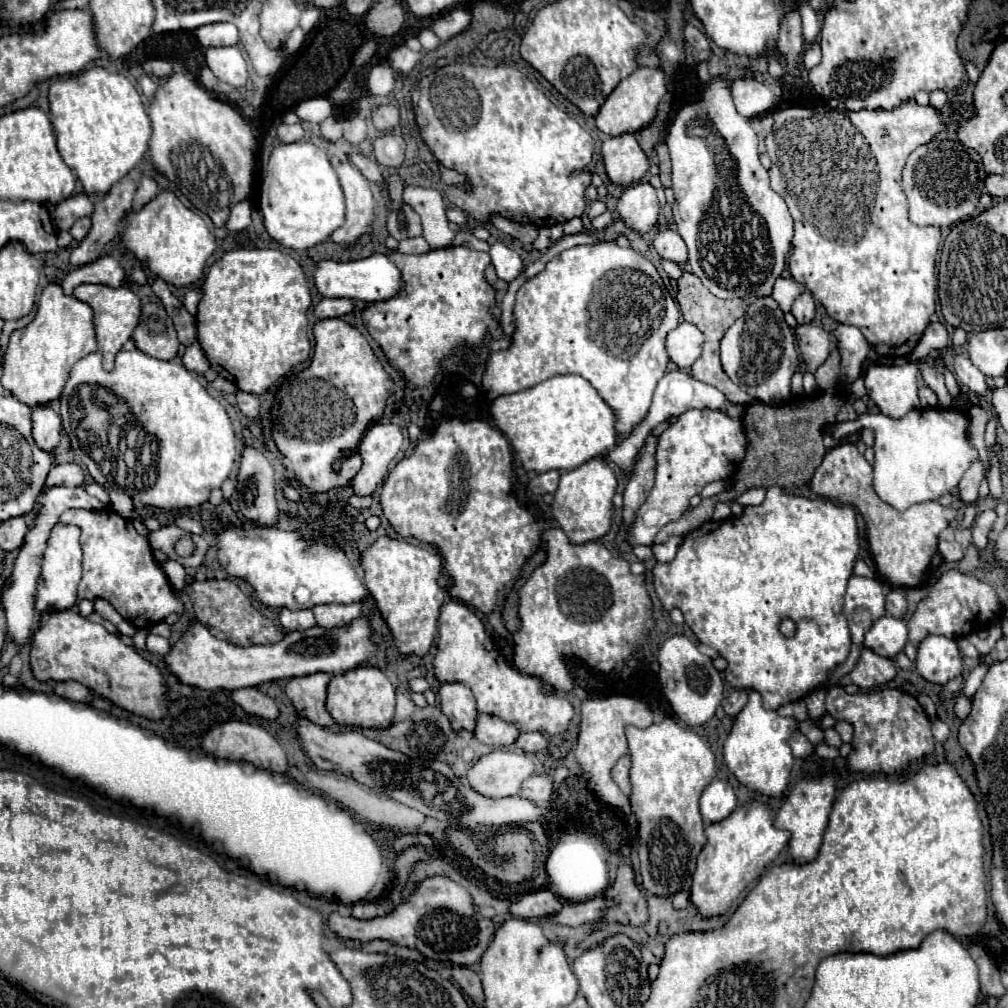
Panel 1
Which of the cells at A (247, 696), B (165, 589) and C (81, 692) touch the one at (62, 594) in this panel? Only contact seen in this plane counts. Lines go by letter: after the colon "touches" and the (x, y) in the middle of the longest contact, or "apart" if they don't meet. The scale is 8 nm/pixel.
A: apart
B: touches (81, 553)
C: apart

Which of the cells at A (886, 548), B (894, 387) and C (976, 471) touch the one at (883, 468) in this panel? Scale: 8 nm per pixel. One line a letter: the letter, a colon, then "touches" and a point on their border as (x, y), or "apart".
A: touches (890, 504)
B: touches (899, 418)
C: touches (963, 475)

